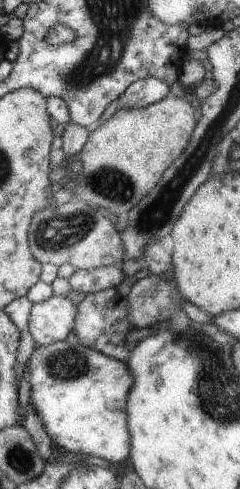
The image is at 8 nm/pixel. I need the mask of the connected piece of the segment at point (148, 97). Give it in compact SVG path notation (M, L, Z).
M140 78L136 82L132 82L120 96L117 98L117 108L142 108L148 106L166 95L168 92L168 84L160 82L157 78Z

